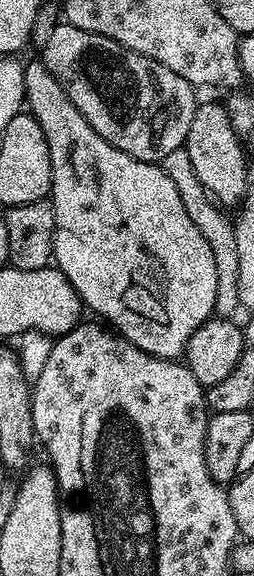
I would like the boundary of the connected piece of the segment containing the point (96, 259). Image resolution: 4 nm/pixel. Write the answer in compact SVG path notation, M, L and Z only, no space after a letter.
M42 61L26 64L25 85L27 86L26 110L41 125L41 131L45 133L47 138L51 157L51 193L49 198L55 210L54 266L65 273L88 312L90 310L96 311L100 315L96 315L100 320L106 321L124 339L137 345L145 353L156 355L162 359L178 360L187 350L189 337L193 337L193 333L206 319L212 318L215 310L217 265L213 262L213 249L209 249L209 241L205 241L205 237L201 237L201 229L197 229L197 225L193 225L189 213L185 213L181 193L177 193L177 185L173 185L173 181L169 181L162 166L158 163L146 163L137 157L129 157L129 153L109 145L109 141L105 141L105 137L101 137L101 133L97 133L97 129L93 129L93 125L89 125L89 121L85 121L85 117L81 117L81 109L77 109L77 105L73 105L73 101L69 101L65 89L57 81L57 77L53 77L51 70Z

